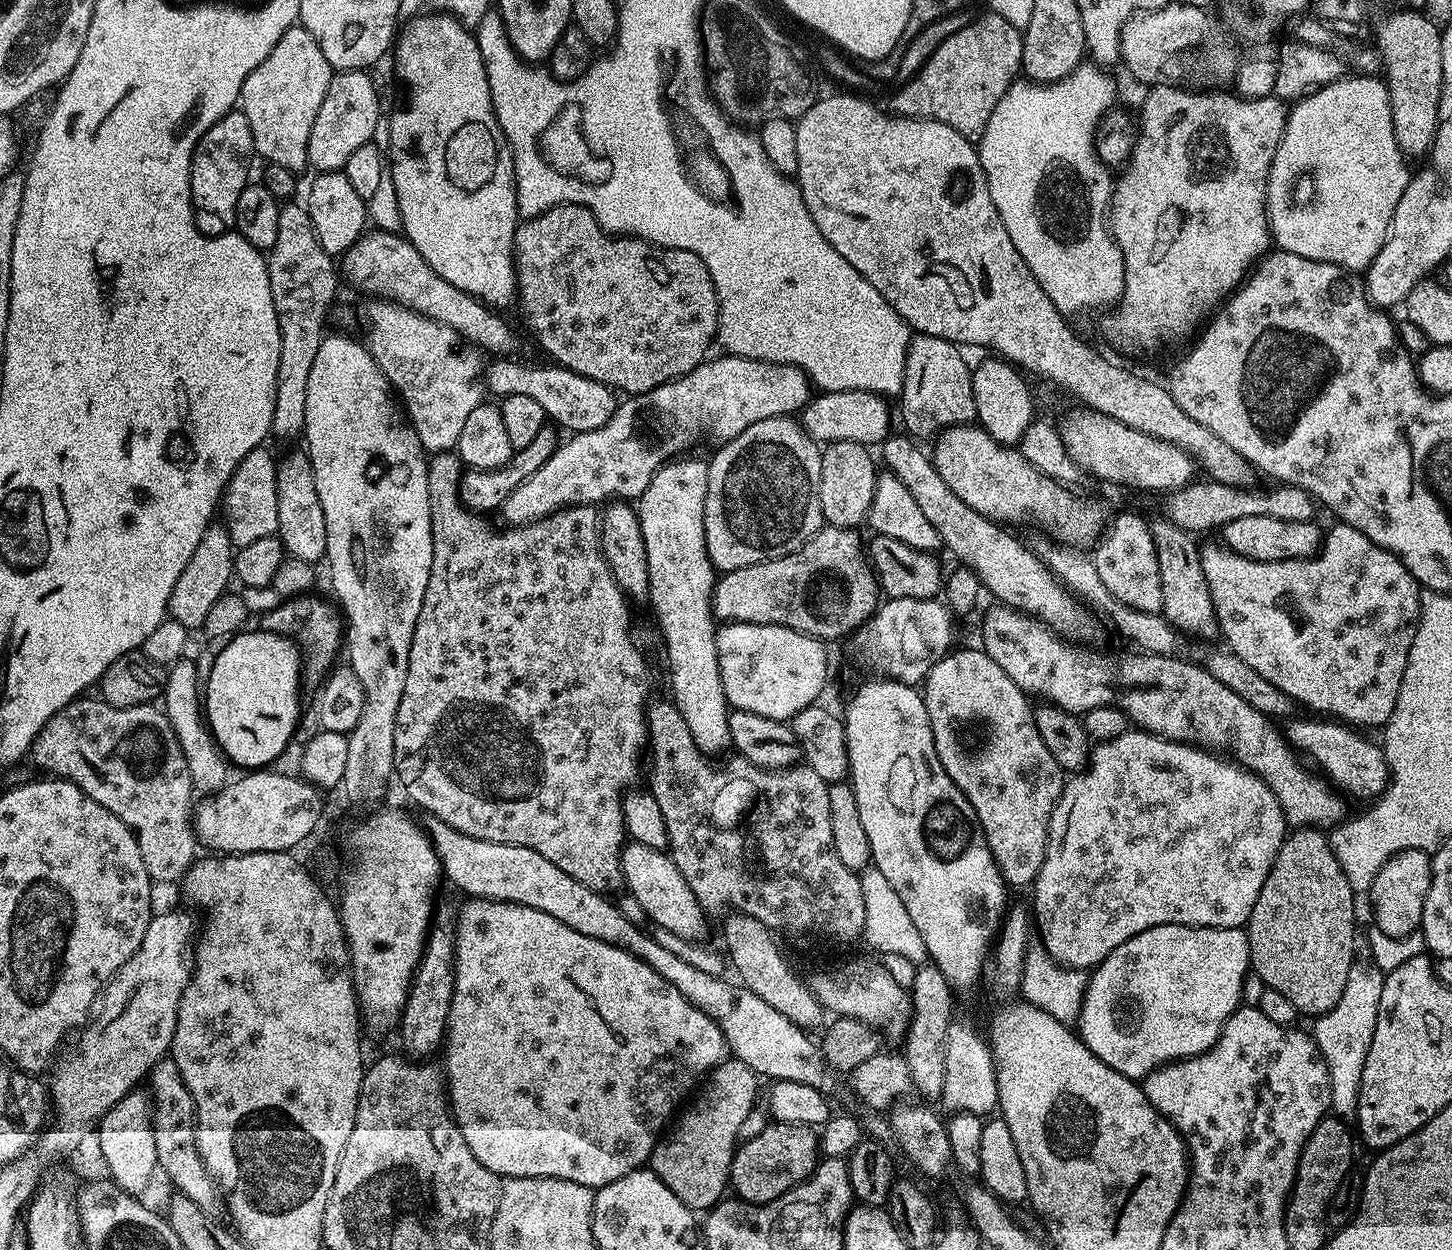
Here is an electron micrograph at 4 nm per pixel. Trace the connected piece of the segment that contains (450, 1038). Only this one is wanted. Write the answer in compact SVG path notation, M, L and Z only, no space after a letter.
M477 898L469 899L467 903L468 905L464 909L462 907L459 909L456 922L456 973L454 974L454 994L450 1002L446 1039L442 1045L442 1055L444 1054L442 1071L446 1077L448 1103L452 1110L452 1117L456 1119L458 1130L462 1130L462 1138L466 1138L466 1142L470 1146L474 1158L478 1158L478 1162L482 1162L482 1166L486 1166L486 1170L490 1170L495 1176L501 1178L511 1178L513 1176L553 1176L566 1182L578 1182L582 1186L593 1190L606 1186L610 1182L618 1182L618 1178L626 1178L626 1174L643 1169L649 1163L651 1154L655 1149L657 1141L660 1140L662 1133L669 1127L673 1117L677 1115L678 1109L676 1110L676 1107L688 1095L687 1100L693 1095L694 1089L692 1090L692 1087L695 1086L696 1080L698 1082L703 1081L712 1069L729 1059L730 1049L726 1038L722 1034L722 1030L698 1006L694 1006L682 994L678 994L678 990L674 986L670 986L670 982L666 982L666 978L662 978L662 974L654 974L654 970L650 970L650 966L646 966L646 962L634 958L634 954L630 954L618 946L610 946L598 938L586 938L586 934L578 934L578 930L570 930L570 926L566 926L566 922L558 922L558 918L550 918L550 914L546 914L542 910L534 910L530 906L511 904L510 902L502 902L501 900L483 900Z

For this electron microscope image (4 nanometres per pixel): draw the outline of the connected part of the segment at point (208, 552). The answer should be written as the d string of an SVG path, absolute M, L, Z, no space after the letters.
M209 527L202 542L198 542L198 550L194 550L190 562L186 562L186 570L182 570L182 574L178 574L178 582L174 582L174 590L170 594L168 616L182 622L182 626L186 626L190 630L203 629L206 614L210 614L214 602L218 602L218 598L229 591L231 584L228 583L233 583L234 580L232 539L228 537L227 531L223 527L216 527Z

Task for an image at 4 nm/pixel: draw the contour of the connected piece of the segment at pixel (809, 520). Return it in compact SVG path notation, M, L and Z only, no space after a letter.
M775 416L774 418L762 418L762 422L754 422L754 426L746 426L742 434L735 436L726 444L721 444L715 449L717 452L708 460L708 485L706 486L706 506L704 507L704 525L706 526L706 550L710 554L710 562L717 573L733 572L742 566L750 566L758 562L766 562L774 558L782 558L791 552L797 552L802 545L819 528L824 527L826 521L822 514L822 506L818 498L818 486L822 474L822 462L820 461L821 445L813 440L804 430L804 425L799 419L792 416Z

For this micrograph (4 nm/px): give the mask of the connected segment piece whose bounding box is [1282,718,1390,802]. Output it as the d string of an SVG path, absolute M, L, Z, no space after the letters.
M1308 718L1312 720L1296 719L1289 719L1285 723L1289 724L1283 725L1282 731L1285 740L1301 757L1307 758L1309 756L1317 764L1315 767L1345 797L1351 798L1353 796L1356 800L1372 802L1387 790L1390 783L1388 763L1384 757L1381 745L1377 741L1375 744L1374 741L1367 740L1364 737L1367 735L1353 730L1342 722L1331 722L1324 718Z

